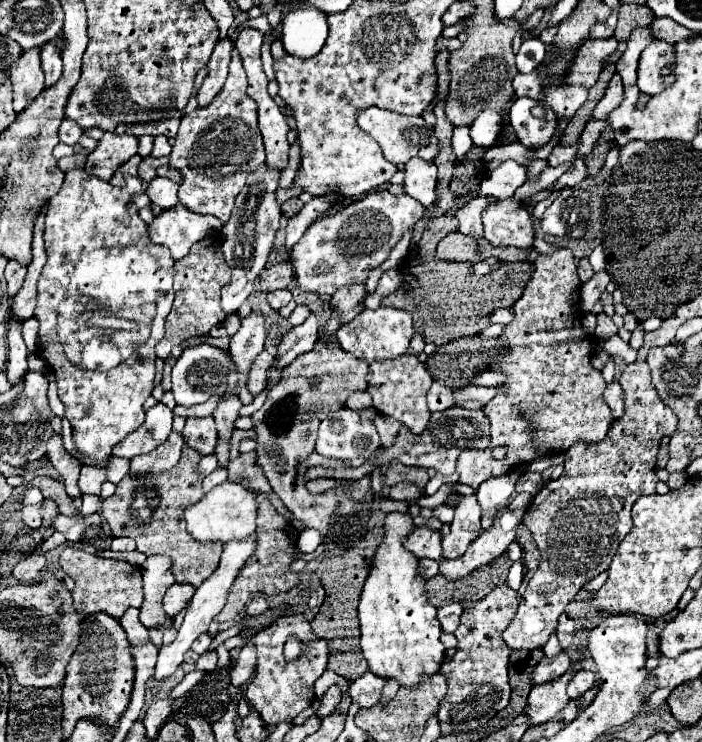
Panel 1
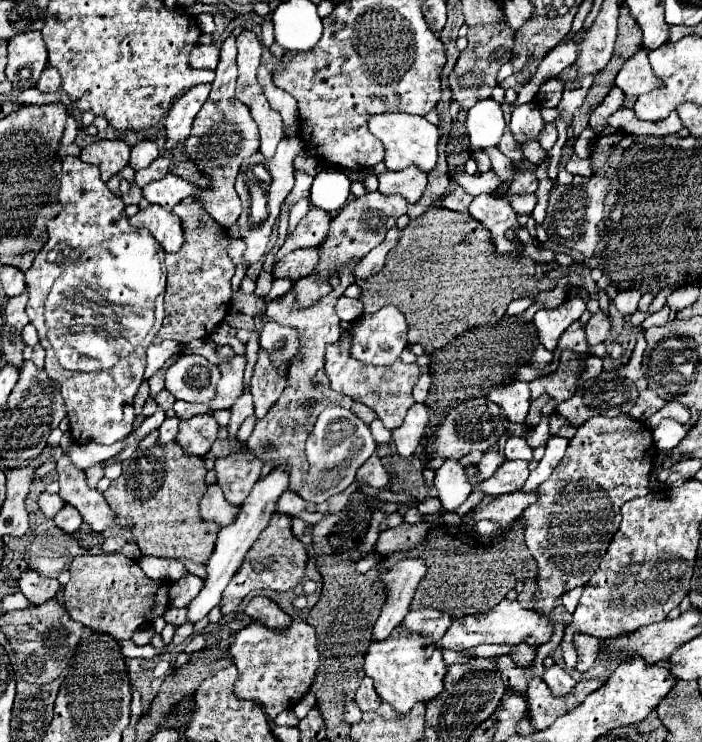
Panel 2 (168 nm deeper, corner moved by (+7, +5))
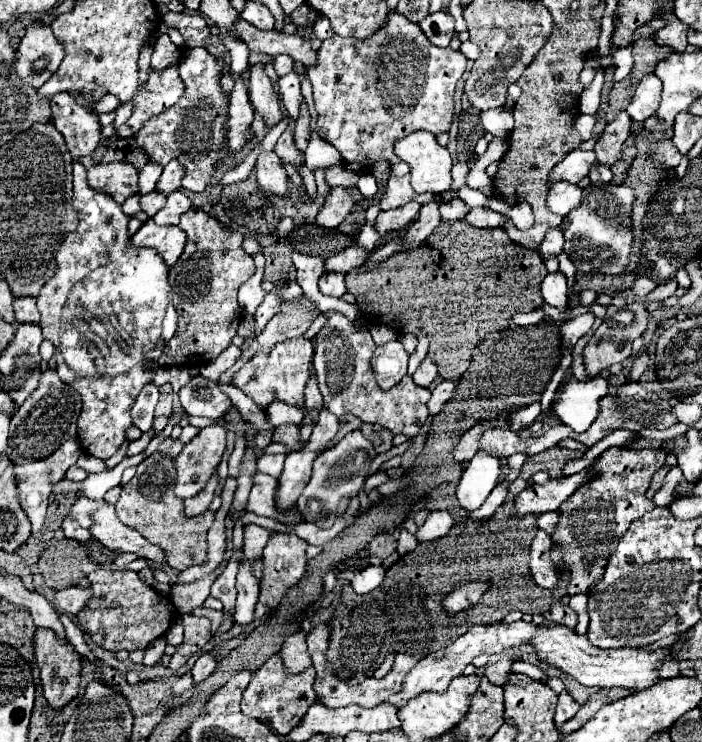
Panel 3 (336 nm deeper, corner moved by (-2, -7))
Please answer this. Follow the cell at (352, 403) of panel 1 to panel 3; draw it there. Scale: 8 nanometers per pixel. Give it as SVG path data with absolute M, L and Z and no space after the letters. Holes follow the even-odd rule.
M363 424L361 426L361 432L373 442L375 450L377 452L387 452L391 450L391 440L393 440L393 434L387 430L387 428L381 428L381 426L375 426L375 424Z

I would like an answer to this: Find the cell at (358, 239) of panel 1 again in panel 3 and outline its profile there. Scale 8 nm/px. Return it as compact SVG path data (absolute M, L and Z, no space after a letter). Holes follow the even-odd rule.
M409 202L401 208L395 208L395 210L381 210L375 220L377 234L381 238L385 238L391 232L403 232L407 228L407 224L411 224L417 218L419 208L421 208L421 204Z

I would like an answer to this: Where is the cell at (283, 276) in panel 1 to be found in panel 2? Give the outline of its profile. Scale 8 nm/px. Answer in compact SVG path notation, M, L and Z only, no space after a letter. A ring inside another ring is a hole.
M304 248L290 252L274 266L274 278L290 278L292 282L296 282L308 276L312 268L316 268L316 260L320 260L320 248Z

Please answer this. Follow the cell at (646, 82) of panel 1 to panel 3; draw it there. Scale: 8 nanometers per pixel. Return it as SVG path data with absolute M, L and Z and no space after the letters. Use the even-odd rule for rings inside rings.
M647 74L637 86L631 104L627 106L627 114L633 120L643 122L645 118L649 118L657 112L659 96L661 96L661 80L655 74Z

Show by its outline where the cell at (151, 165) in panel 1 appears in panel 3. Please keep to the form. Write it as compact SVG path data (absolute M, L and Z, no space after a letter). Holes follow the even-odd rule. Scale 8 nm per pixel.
M157 190L141 196L141 208L143 208L143 212L147 212L149 216L155 216L155 212L161 210L163 206L165 206L165 194L161 194L161 192L157 192Z

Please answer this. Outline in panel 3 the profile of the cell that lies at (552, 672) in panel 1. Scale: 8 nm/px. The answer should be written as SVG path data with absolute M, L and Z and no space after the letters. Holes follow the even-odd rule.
M563 690L563 692L559 694L559 702L557 702L555 724L567 722L569 718L573 718L573 716L577 714L577 710L579 710L579 704L573 700L573 696L571 696L567 690Z

